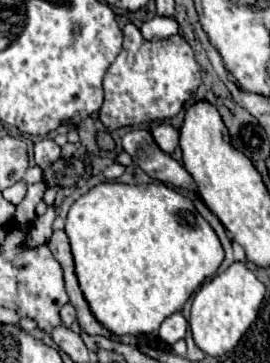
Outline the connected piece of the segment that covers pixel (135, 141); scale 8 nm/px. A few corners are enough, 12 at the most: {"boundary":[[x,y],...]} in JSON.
{"boundary":[[129,130],[123,150],[151,178],[193,190],[191,174],[151,132]]}

